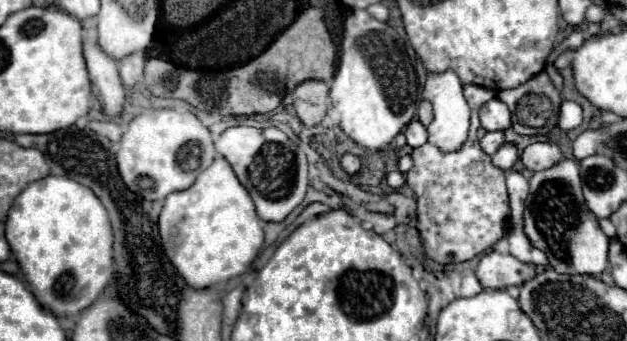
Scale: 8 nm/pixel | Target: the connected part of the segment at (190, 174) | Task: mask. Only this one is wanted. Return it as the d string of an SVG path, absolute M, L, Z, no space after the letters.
M149 109L137 115L121 137L117 165L123 183L131 193L159 201L173 191L183 191L193 185L197 175L215 159L215 147L209 129L189 111Z

